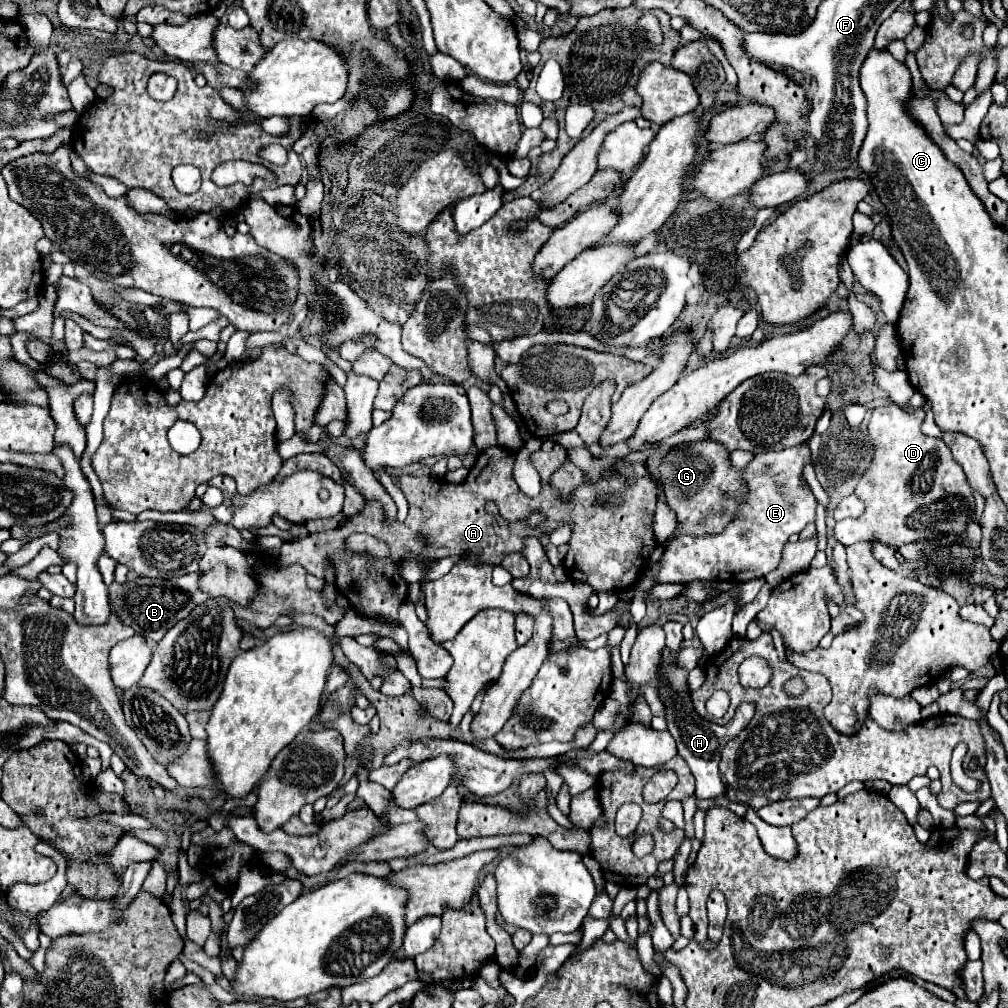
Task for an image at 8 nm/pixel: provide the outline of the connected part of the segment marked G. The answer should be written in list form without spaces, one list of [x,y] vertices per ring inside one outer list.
[[[712,440],[702,442],[684,442],[662,460],[660,478],[662,492],[672,510],[678,514],[678,532],[680,534],[714,534],[732,520],[736,508],[734,500],[740,502],[744,496],[742,472],[734,470],[728,460],[728,452],[722,444]]]

